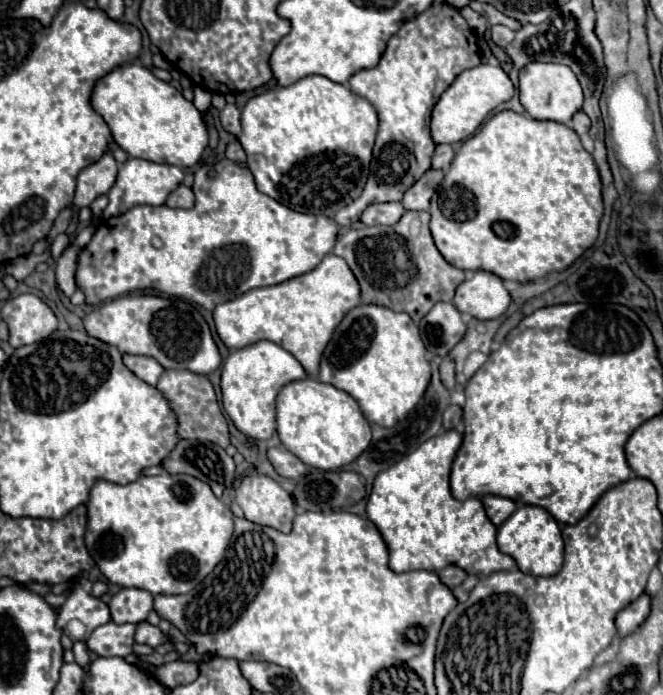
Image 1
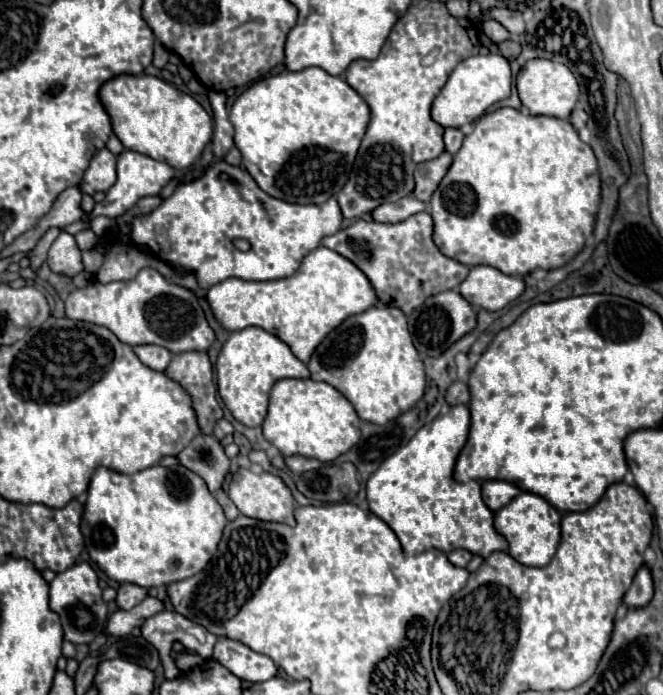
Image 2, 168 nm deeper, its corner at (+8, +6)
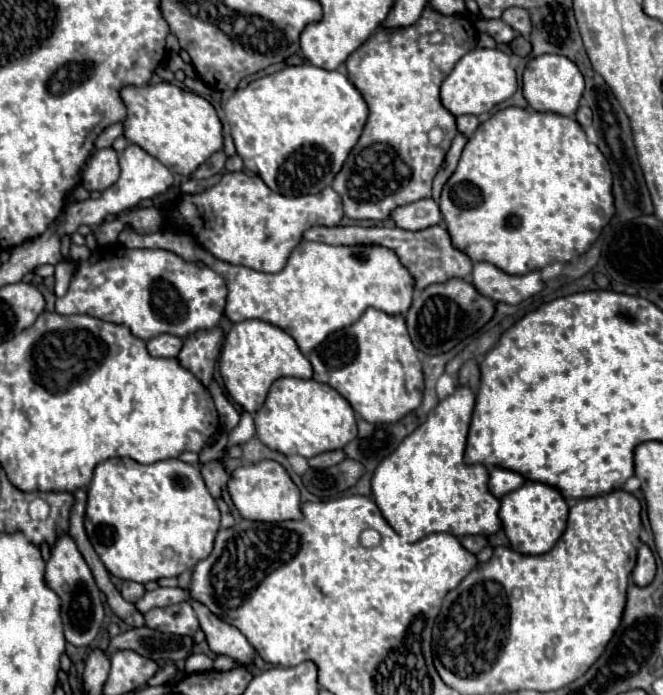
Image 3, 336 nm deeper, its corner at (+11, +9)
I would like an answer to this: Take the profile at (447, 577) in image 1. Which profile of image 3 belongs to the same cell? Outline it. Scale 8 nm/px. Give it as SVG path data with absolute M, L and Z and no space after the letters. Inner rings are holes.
M462 536L460 538L462 546L474 554L478 554L486 544L488 544L488 538L486 536Z

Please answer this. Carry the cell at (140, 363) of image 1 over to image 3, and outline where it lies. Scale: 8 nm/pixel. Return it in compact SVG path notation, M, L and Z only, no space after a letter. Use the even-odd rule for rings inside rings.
M160 334L152 340L148 340L148 352L152 356L164 356L164 358L176 358L184 340L172 334Z

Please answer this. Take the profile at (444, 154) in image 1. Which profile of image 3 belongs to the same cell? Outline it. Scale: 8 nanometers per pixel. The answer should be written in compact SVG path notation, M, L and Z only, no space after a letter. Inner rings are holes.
M460 116L458 118L458 130L462 134L466 134L466 136L472 136L474 130L478 128L478 124L480 124L480 118L478 116Z

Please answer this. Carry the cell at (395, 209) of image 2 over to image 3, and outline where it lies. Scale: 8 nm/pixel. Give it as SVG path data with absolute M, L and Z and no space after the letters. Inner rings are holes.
M424 198L420 202L412 202L408 206L400 206L400 210L394 210L392 220L402 230L418 232L418 230L442 224L442 212L432 198Z

